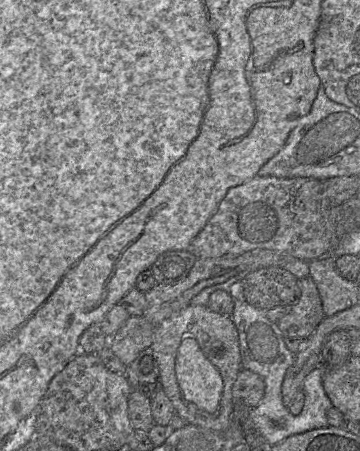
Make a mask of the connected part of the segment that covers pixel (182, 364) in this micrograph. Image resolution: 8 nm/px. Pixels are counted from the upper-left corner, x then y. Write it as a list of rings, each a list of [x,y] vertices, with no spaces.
[[[193,338],[183,339],[178,347],[175,372],[183,396],[199,409],[215,412],[221,401],[223,380],[218,369],[206,358]]]

